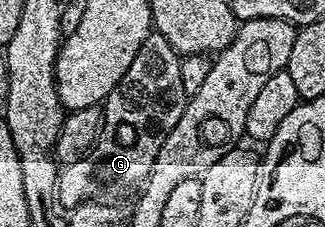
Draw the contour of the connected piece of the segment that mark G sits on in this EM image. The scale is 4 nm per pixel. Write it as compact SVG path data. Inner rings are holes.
M150 31L143 39L135 59L131 59L131 67L127 67L127 75L105 96L97 142L79 163L64 166L58 174L57 204L62 210L68 211L85 201L121 203L145 184L163 139L171 135L185 110L187 94L179 79L181 59L182 55L161 33Z

